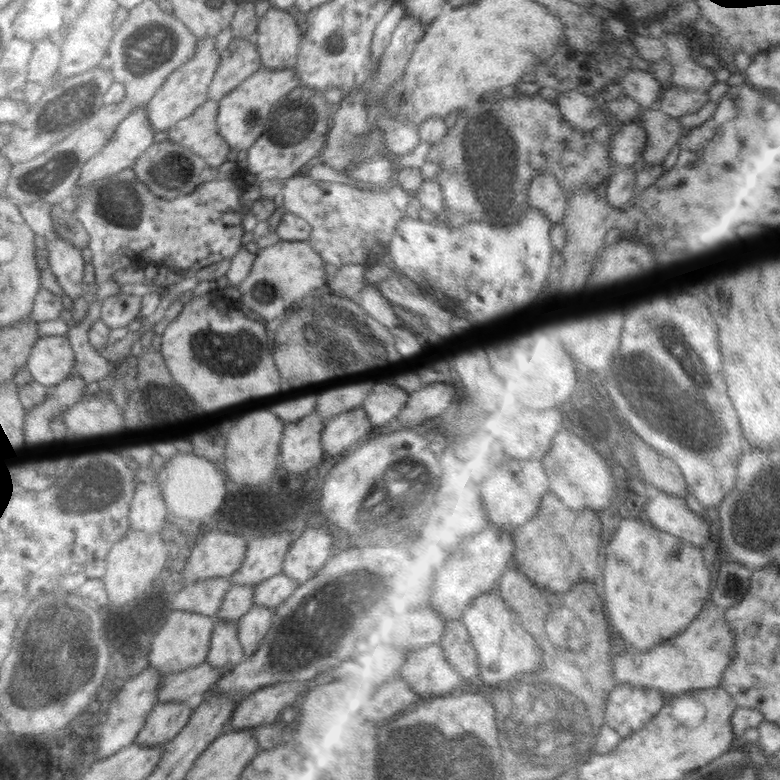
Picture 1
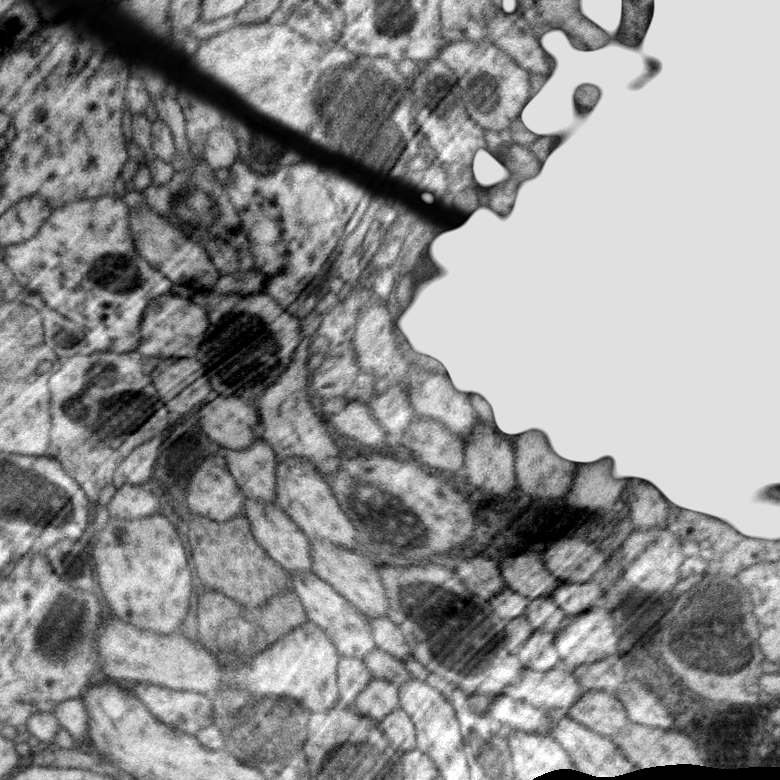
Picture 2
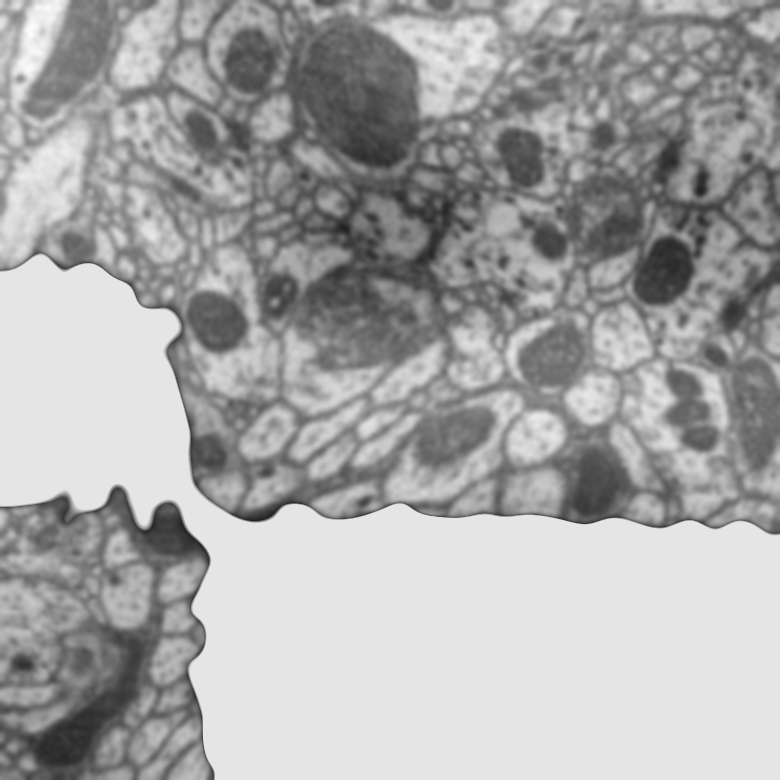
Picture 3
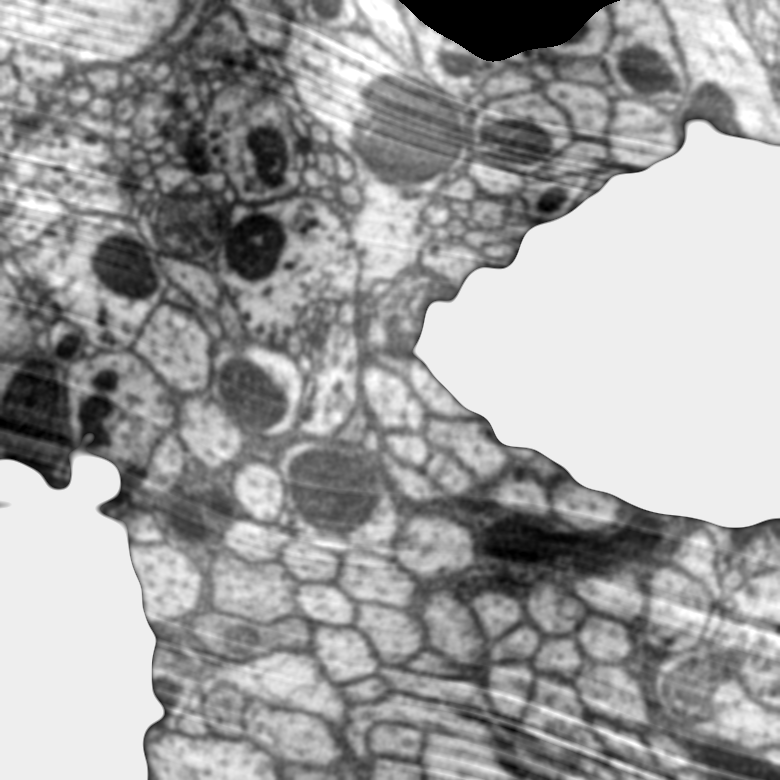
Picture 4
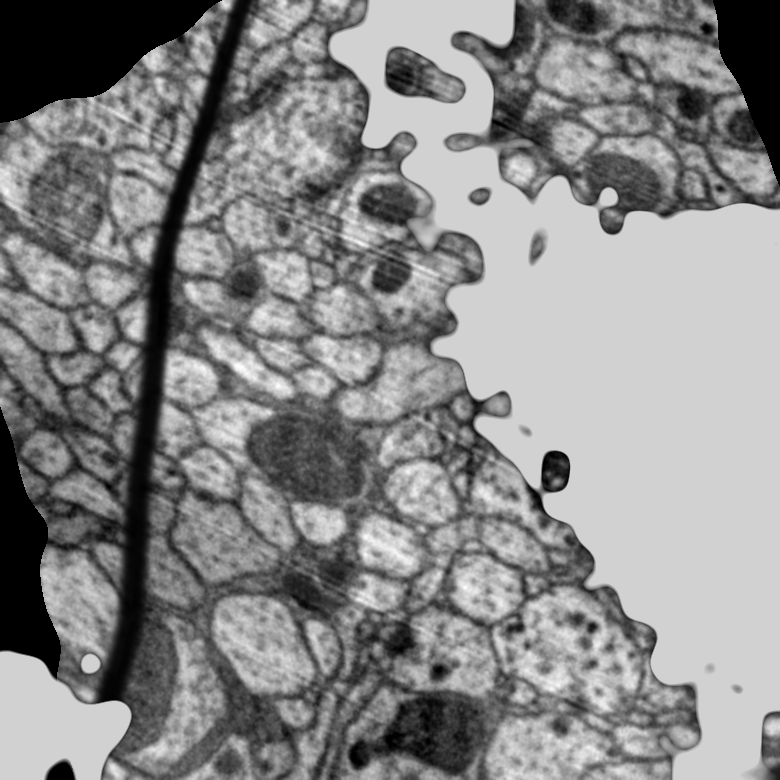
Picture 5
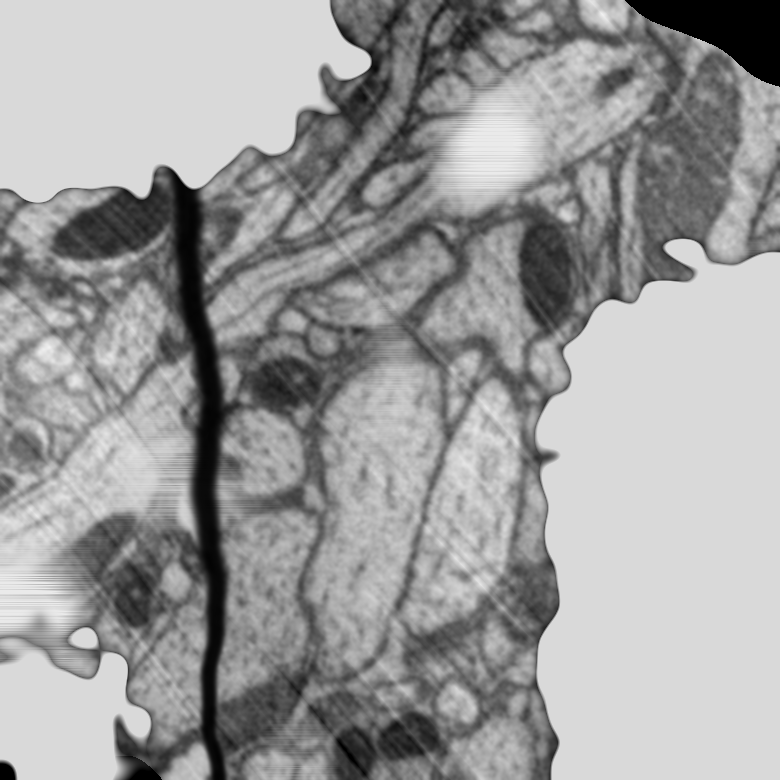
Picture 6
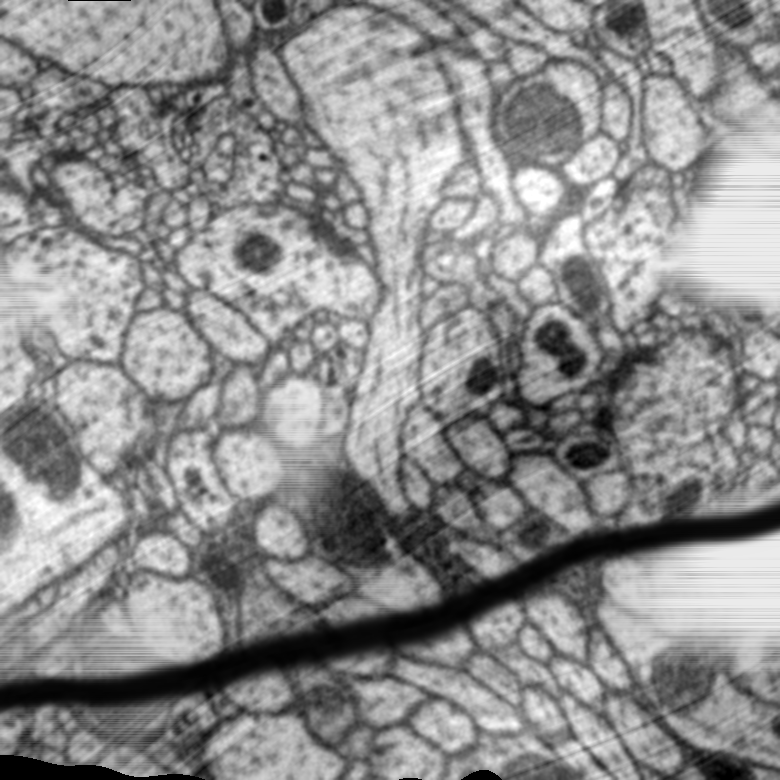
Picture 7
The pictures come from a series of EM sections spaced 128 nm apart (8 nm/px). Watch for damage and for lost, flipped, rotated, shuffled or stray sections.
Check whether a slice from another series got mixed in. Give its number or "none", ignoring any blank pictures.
6

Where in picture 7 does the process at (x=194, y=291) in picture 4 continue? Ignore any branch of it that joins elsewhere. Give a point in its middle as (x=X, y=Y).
(x=226, y=332)

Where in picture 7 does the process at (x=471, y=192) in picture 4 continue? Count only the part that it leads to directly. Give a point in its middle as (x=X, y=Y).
(x=484, y=213)

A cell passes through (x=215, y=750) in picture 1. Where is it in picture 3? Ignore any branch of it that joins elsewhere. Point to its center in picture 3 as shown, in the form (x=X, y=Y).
(x=192, y=775)

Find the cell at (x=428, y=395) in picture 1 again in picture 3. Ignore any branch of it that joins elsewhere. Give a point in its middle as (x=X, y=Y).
(x=379, y=449)

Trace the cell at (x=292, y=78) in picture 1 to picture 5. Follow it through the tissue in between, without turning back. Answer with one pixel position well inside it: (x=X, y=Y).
(x=631, y=182)

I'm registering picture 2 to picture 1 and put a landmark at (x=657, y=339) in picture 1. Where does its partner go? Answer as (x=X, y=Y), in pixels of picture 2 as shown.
(x=109, y=383)

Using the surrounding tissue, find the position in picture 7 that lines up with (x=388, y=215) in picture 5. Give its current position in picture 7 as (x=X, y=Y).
(x=548, y=348)

